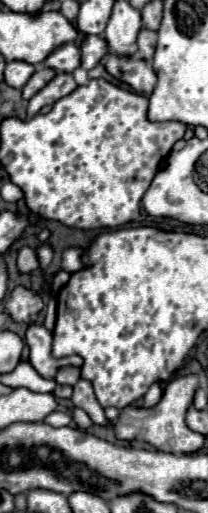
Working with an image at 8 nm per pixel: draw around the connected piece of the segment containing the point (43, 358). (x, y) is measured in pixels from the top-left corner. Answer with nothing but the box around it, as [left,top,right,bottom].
[26,324,82,378]

